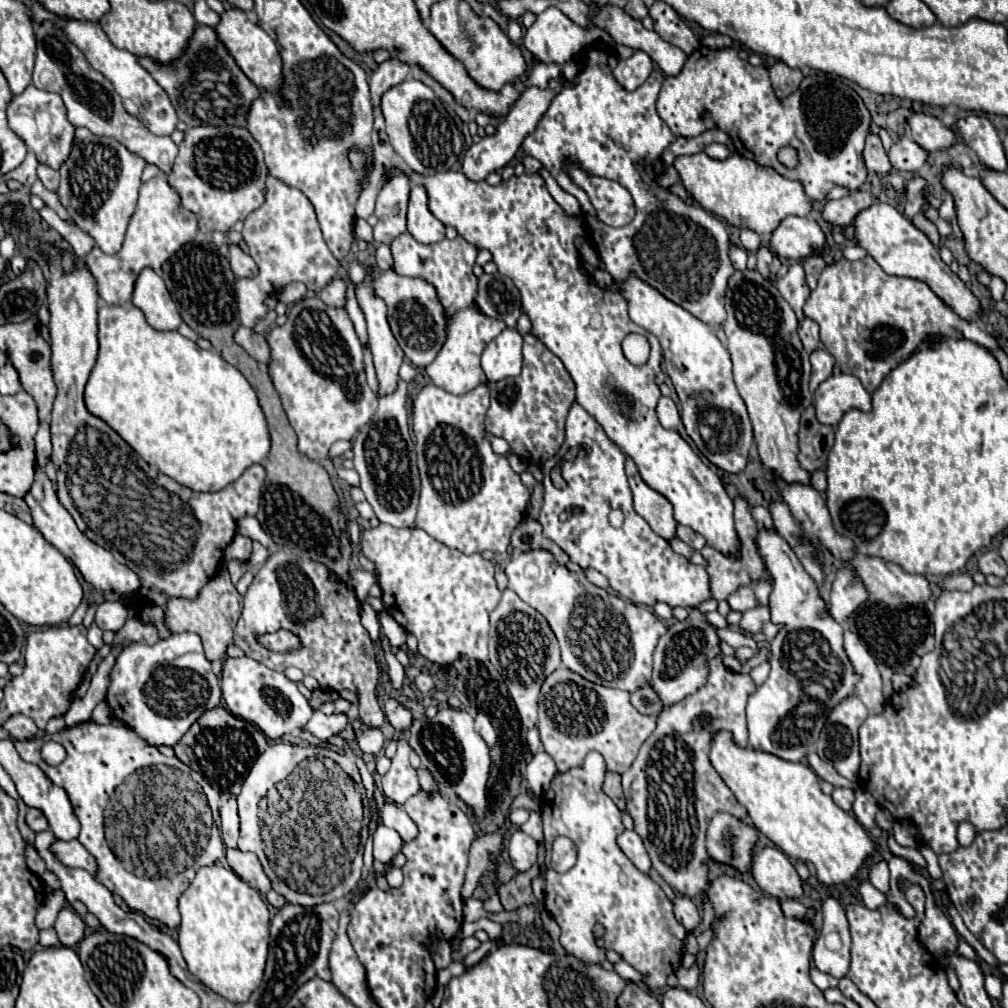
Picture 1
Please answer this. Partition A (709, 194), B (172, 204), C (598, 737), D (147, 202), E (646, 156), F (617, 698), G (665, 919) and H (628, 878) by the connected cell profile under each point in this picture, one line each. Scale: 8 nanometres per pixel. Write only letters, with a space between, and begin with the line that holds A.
A
B D
C F
E
G H

